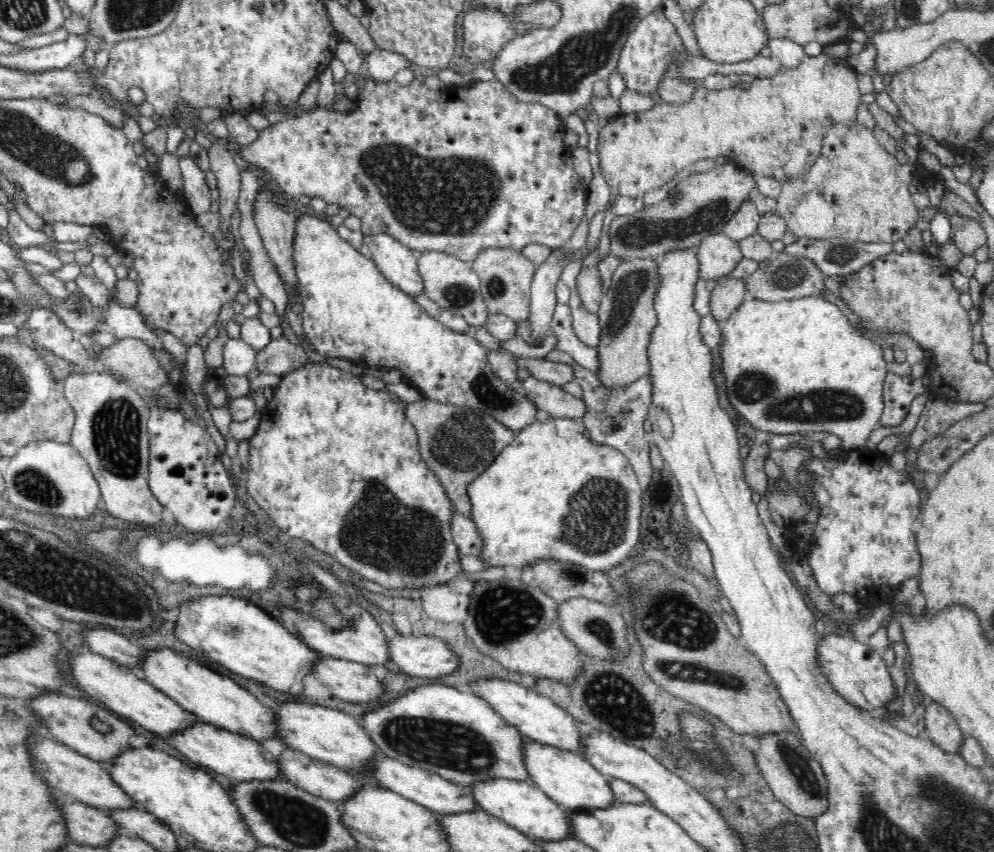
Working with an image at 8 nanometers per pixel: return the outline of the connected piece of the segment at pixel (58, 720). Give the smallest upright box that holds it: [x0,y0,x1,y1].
[26,692,134,762]

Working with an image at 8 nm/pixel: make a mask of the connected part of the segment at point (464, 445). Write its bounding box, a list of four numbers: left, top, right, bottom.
[406,398,515,519]

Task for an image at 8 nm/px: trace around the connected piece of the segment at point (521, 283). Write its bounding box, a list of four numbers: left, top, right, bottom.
[470,248,536,321]

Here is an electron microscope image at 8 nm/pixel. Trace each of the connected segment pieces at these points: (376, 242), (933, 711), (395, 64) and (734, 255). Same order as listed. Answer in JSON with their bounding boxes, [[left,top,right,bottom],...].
[[359,236,424,300],[925,701,964,753],[364,46,414,82],[696,233,743,280]]

